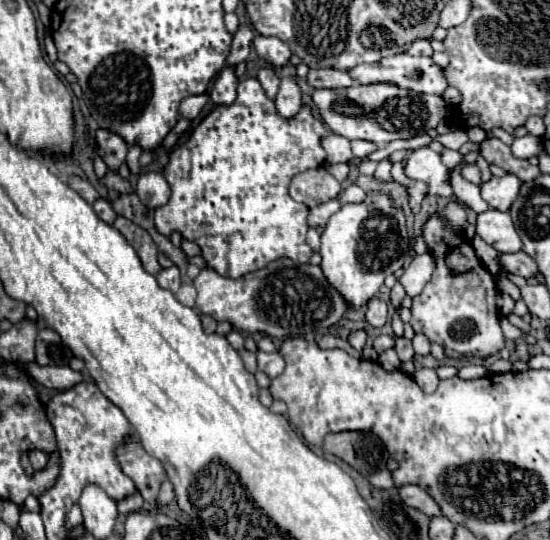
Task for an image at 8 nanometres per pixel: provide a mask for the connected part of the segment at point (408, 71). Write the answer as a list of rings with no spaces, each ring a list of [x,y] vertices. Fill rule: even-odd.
[[[407,53],[391,55],[377,63],[357,65],[349,73],[357,83],[389,81],[417,93],[435,93],[439,97],[443,97],[449,87],[441,67],[431,57],[413,57]]]

